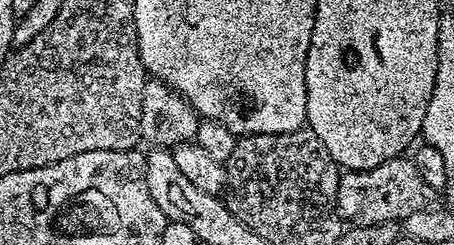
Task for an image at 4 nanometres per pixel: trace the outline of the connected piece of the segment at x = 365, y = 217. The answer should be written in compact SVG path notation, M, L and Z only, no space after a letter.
M398 157L383 161L370 171L345 171L337 190L337 208L342 218L358 227L381 224L383 221L402 222L420 209L438 206L438 192L425 185L414 160Z

